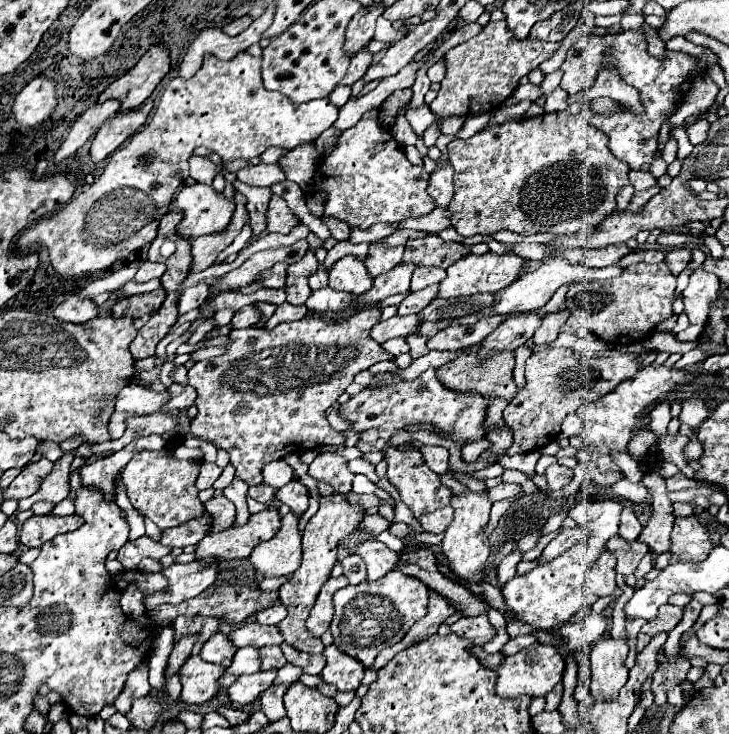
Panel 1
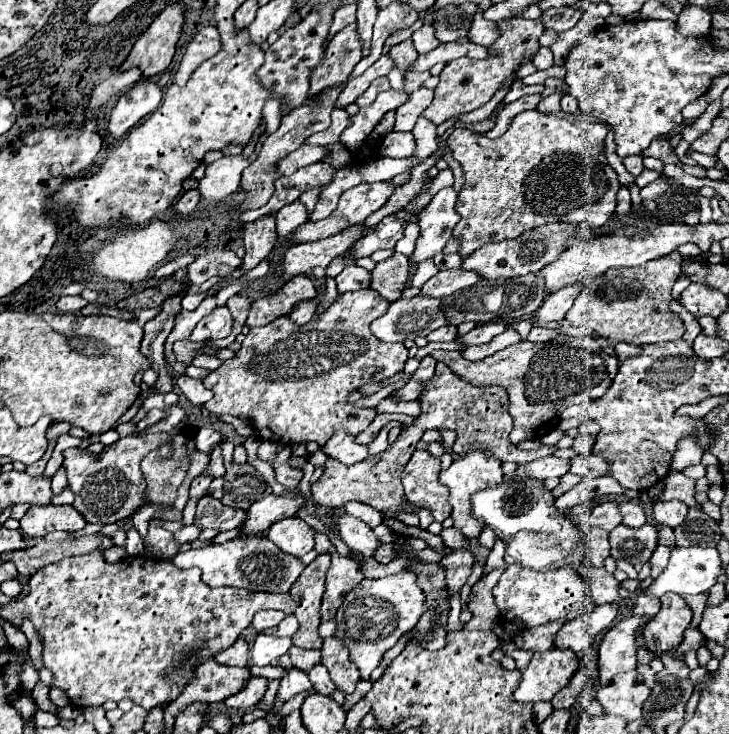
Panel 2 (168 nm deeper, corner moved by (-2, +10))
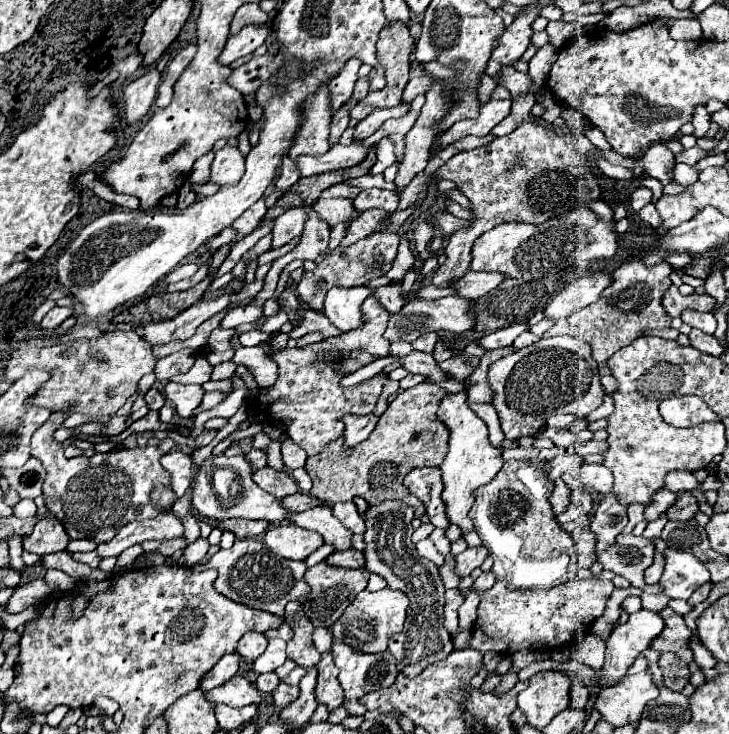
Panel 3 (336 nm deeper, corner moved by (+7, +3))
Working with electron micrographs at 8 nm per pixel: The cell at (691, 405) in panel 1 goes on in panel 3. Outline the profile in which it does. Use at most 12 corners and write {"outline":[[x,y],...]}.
{"outline":[[670,471],[666,489],[690,491],[698,481],[690,471]]}

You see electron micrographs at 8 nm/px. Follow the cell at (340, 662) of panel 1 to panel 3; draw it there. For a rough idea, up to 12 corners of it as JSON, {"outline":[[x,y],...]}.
{"outline":[[322,653],[316,701],[330,711],[342,705],[338,667]]}

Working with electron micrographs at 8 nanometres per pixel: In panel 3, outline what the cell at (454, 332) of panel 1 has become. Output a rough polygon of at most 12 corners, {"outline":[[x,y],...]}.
{"outline":[[426,333],[412,343],[416,351],[434,351],[438,335]]}

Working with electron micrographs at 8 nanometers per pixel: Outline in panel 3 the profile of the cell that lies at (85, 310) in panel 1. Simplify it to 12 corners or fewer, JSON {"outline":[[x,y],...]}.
{"outline":[[54,307],[42,319],[42,327],[56,329],[74,313],[72,307]]}

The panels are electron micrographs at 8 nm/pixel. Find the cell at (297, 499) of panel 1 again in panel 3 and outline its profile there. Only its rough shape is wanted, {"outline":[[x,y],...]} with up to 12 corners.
{"outline":[[272,467],[254,473],[256,485],[278,499],[300,491],[286,471]]}

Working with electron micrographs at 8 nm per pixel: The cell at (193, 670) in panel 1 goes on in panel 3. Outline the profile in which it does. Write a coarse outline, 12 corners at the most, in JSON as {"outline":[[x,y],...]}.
{"outline":[[244,677],[204,691],[212,703],[258,705],[260,691]]}

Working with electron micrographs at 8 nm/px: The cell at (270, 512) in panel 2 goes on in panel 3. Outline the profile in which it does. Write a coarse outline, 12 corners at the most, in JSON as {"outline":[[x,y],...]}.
{"outline":[[306,493],[286,495],[282,507],[286,511],[302,511],[320,505]]}

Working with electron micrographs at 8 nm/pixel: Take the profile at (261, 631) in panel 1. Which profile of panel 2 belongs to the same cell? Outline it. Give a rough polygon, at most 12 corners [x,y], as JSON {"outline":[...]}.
{"outline":[[285,616],[271,628],[273,636],[293,636],[297,618]]}

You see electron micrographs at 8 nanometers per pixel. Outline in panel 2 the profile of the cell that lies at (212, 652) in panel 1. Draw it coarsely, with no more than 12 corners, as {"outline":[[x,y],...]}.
{"outline":[[239,638],[215,660],[223,666],[245,666],[247,642]]}

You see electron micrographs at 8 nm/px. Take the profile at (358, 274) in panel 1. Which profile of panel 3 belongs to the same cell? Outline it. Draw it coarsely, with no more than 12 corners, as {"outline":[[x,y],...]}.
{"outline":[[332,287],[324,315],[340,331],[362,325],[370,287]]}

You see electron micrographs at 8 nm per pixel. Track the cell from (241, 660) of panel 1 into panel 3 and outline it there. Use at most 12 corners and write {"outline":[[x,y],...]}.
{"outline":[[272,639],[254,673],[268,673],[286,661],[286,641]]}

